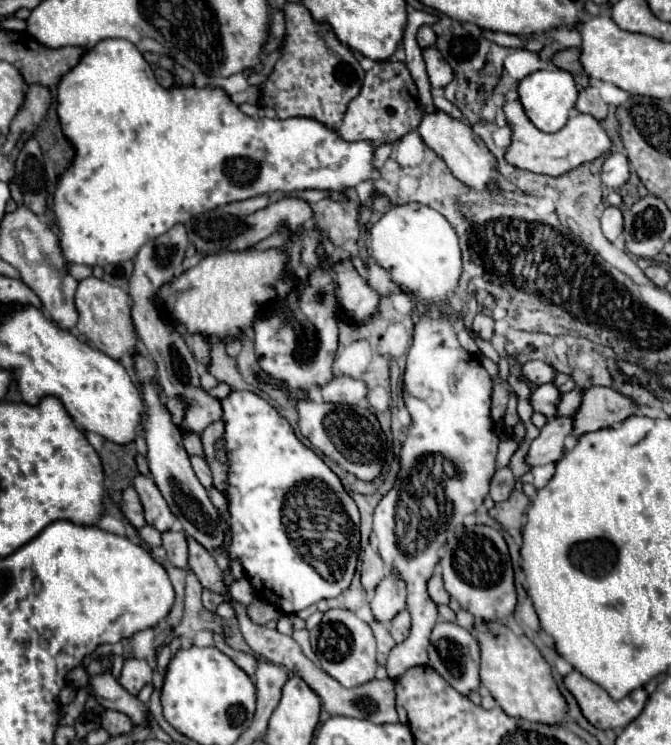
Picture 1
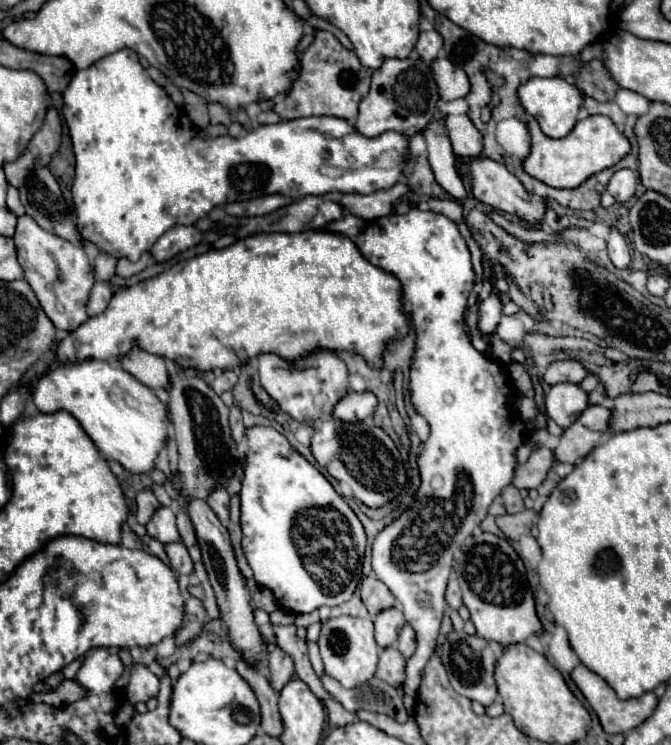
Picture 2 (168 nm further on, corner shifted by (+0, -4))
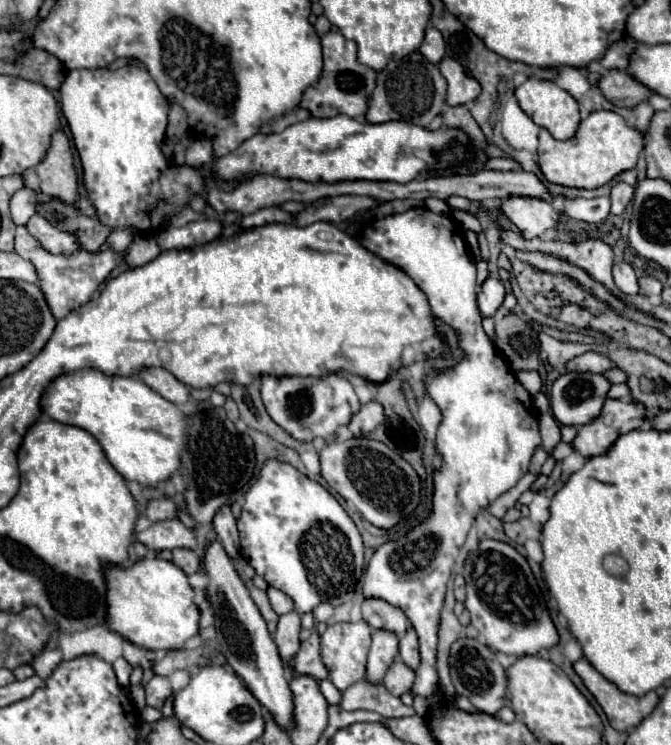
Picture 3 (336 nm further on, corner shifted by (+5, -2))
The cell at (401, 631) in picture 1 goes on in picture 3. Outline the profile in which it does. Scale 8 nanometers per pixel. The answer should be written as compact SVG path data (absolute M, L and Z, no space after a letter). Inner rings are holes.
M409 627L405 637L401 637L401 641L399 641L399 657L413 671L419 667L419 639L417 639L417 633L413 627Z

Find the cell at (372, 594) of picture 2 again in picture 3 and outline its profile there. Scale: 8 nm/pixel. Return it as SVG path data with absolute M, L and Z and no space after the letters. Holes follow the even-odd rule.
M377 599L363 601L363 619L373 629L385 629L395 635L403 635L409 627L409 621L401 609Z

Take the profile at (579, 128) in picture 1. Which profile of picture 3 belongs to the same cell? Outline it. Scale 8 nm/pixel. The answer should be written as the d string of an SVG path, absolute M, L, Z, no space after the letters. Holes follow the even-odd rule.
M593 111L581 121L577 135L567 141L557 141L547 129L541 129L539 137L539 165L547 181L565 187L597 189L609 183L621 171L633 169L637 165L639 153L643 149L643 135L625 123L625 119L615 111Z

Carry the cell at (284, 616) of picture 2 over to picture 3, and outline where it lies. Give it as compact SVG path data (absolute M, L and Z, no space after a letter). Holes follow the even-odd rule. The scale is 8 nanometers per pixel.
M295 611L279 617L279 625L277 625L277 631L273 635L273 641L277 643L277 649L279 649L281 659L285 663L299 649L299 631L301 631L301 621L299 621L299 615Z

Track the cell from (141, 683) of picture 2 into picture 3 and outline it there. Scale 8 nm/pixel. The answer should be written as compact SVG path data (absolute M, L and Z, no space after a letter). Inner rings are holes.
M155 675L149 681L149 685L145 687L145 693L147 693L147 705L151 705L155 709L161 709L163 703L173 697L173 687L171 687L171 683L169 683L167 677Z

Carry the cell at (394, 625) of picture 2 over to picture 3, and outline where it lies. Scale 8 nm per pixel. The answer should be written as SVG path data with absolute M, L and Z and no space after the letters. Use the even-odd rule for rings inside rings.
M381 629L373 631L373 645L369 649L369 659L367 659L367 675L365 679L373 685L383 683L383 677L391 663L399 655L399 639L393 637L393 633L385 633Z

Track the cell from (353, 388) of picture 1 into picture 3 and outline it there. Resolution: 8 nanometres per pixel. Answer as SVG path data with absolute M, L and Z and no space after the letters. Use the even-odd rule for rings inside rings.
M377 401L361 405L357 417L353 417L353 421L349 423L349 431L355 437L367 437L371 431L375 431L377 425L381 425L383 419L385 419L383 407Z

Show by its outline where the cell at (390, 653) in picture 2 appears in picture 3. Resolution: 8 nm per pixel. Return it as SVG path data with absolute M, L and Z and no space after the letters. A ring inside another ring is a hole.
M397 659L397 661L389 667L389 673L385 675L383 685L387 687L389 693L393 693L395 697L401 697L403 693L409 693L409 691L411 691L413 681L415 681L415 673L413 673L403 661Z

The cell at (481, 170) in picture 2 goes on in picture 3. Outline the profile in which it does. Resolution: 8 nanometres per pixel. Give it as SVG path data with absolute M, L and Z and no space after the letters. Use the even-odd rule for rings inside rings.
M509 197L501 203L505 217L519 227L525 239L543 235L547 229L559 225L561 213L555 211L547 201L537 201L531 197Z

